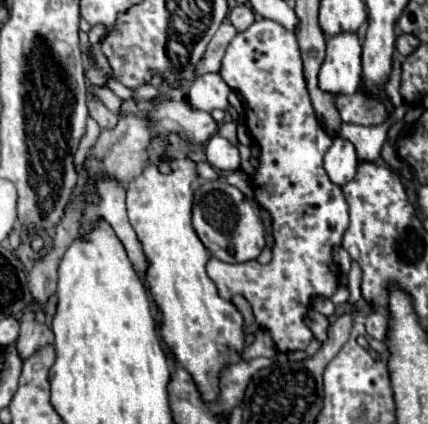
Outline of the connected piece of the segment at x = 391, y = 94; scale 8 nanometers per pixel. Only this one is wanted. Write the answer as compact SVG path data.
M396 55L393 56L393 71L389 77L387 85L385 85L385 93L393 104L398 107L403 104L404 99L400 94L400 75L401 75L401 62Z

